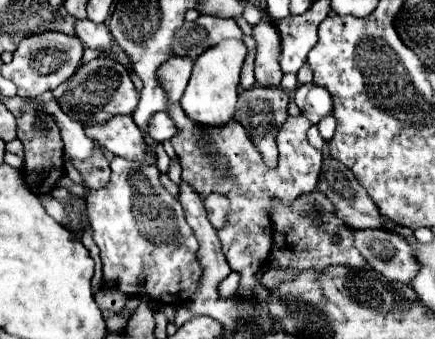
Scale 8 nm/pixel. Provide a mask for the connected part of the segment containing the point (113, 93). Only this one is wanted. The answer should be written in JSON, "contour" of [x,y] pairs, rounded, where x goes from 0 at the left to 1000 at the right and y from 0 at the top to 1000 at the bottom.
{"contour":[[[228,168],[186,192],[168,233],[159,233],[159,263],[136,286],[140,322],[191,375],[246,363],[264,339],[301,339],[320,304],[320,268],[310,263],[297,209],[264,174]]]}

